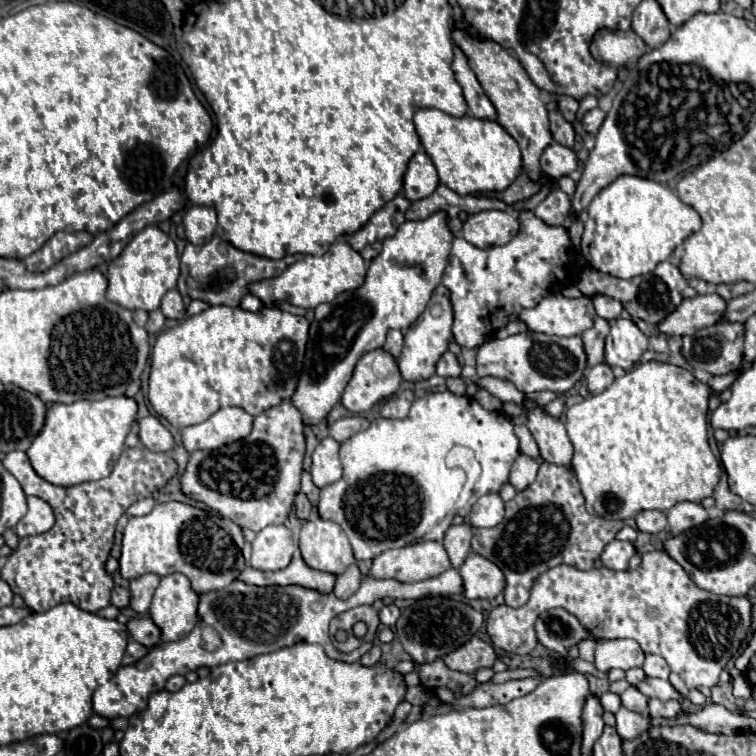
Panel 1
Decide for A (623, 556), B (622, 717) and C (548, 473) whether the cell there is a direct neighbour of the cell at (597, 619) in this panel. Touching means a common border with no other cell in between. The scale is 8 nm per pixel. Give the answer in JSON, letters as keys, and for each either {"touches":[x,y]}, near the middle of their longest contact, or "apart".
{"A":{"touches":[614,569]},"B":"apart","C":{"touches":[539,576]}}

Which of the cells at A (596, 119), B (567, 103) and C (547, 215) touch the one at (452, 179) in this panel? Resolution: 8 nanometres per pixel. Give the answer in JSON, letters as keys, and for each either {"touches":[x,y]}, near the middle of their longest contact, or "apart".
{"A":"apart","B":"apart","C":"apart"}

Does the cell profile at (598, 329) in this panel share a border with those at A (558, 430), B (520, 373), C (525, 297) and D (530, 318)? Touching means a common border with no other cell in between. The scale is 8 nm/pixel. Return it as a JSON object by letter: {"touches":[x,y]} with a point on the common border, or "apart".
{"A":"apart","B":{"touches":[584,350]},"C":"apart","D":{"touches":[589,327]}}

